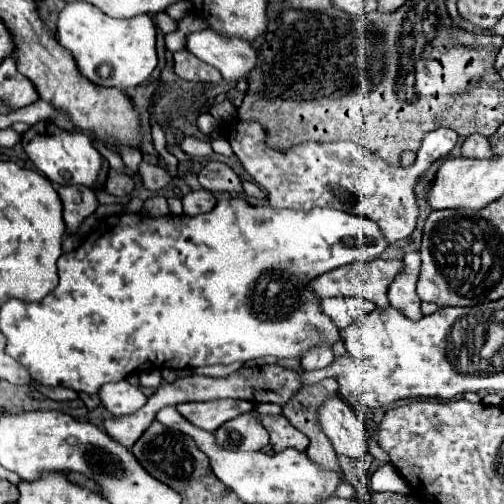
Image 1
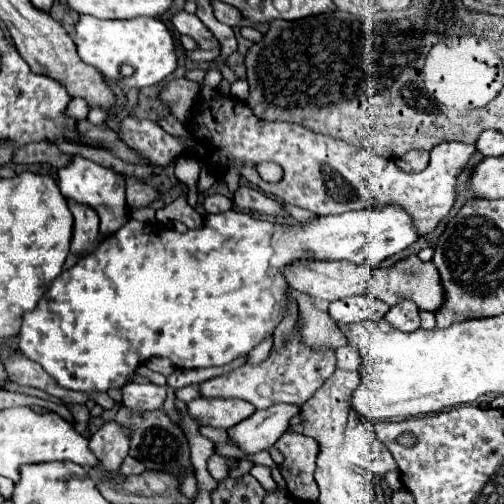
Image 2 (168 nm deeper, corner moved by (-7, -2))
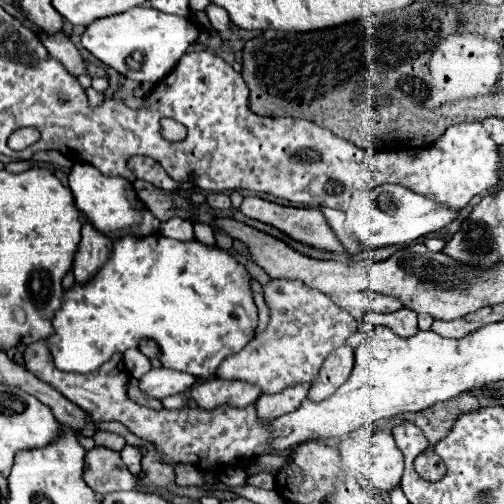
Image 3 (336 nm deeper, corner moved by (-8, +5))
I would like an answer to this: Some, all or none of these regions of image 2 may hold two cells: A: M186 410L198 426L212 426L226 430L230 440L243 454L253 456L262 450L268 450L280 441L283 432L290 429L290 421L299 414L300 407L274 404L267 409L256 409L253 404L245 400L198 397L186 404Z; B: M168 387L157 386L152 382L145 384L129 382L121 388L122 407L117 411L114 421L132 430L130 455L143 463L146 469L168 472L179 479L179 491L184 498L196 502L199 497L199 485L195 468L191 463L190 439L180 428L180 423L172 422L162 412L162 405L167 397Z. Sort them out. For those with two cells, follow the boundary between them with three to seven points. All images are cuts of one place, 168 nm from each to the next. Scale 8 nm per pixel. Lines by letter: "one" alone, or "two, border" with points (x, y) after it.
A: two, border (256, 410), (241, 421), (226, 430)
B: two, border (122, 407), (138, 411), (161, 409)

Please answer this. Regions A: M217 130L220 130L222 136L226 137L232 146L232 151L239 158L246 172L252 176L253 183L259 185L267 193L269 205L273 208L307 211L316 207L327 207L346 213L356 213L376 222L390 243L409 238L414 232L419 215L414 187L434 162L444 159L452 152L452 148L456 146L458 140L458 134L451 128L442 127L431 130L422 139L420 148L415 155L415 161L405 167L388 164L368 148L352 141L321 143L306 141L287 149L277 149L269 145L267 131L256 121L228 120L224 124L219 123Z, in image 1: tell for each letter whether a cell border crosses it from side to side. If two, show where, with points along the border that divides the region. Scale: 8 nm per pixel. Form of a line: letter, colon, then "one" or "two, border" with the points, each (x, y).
A: one

